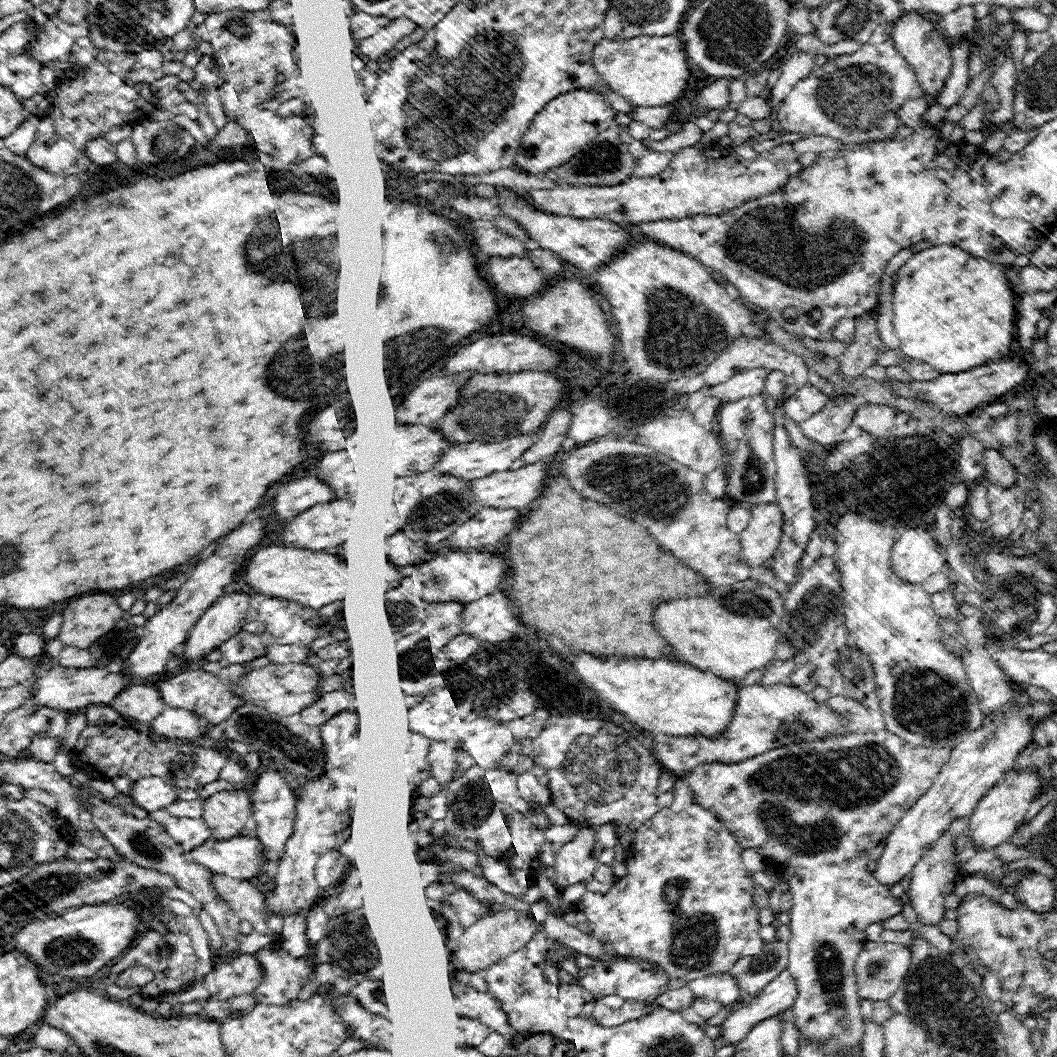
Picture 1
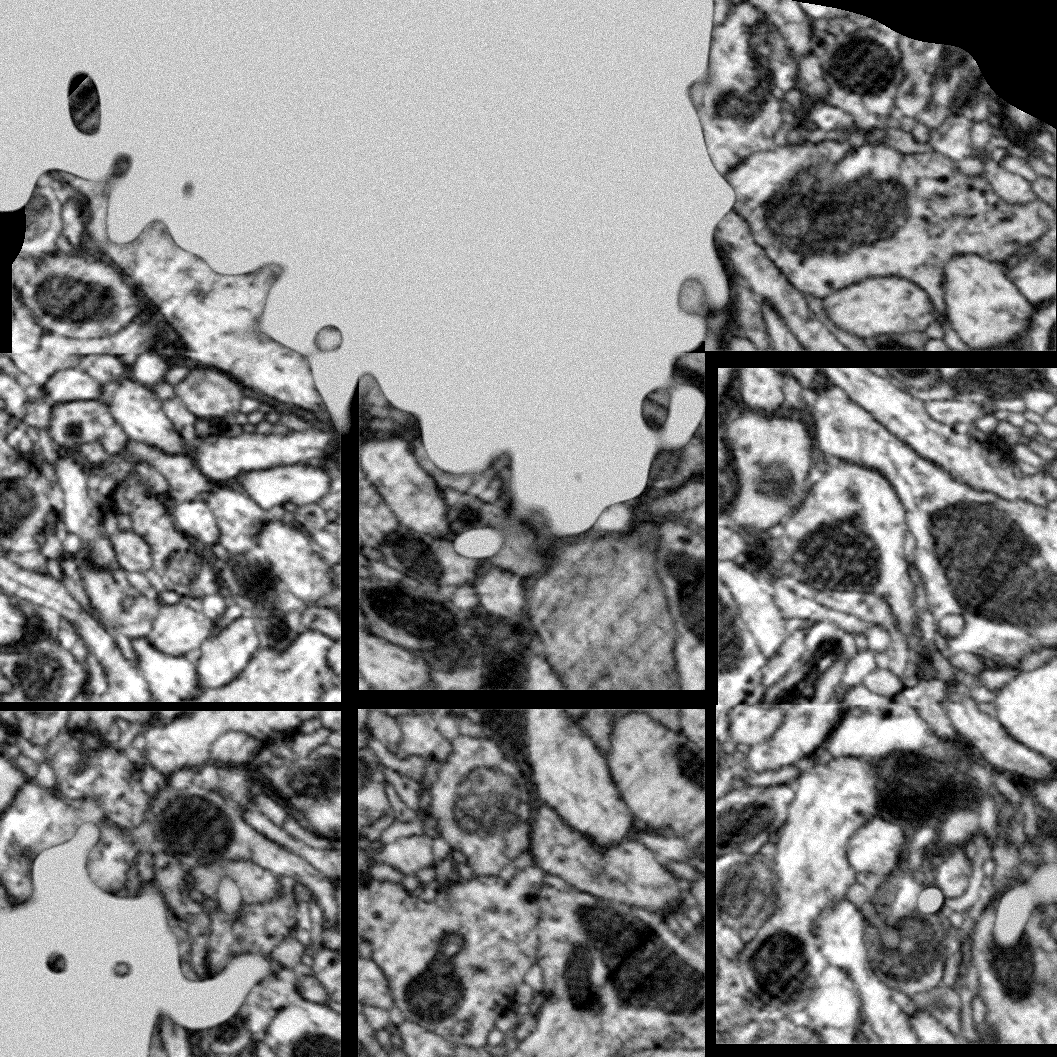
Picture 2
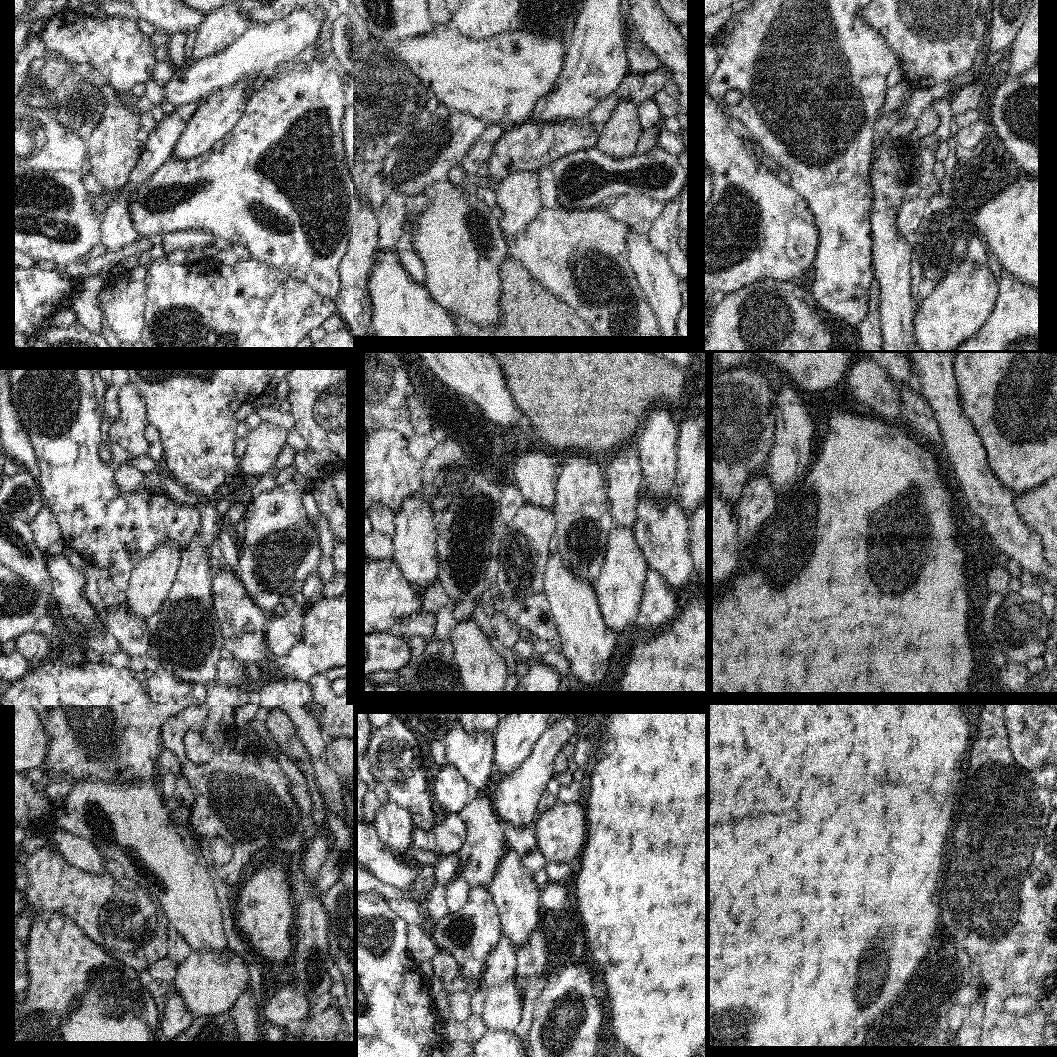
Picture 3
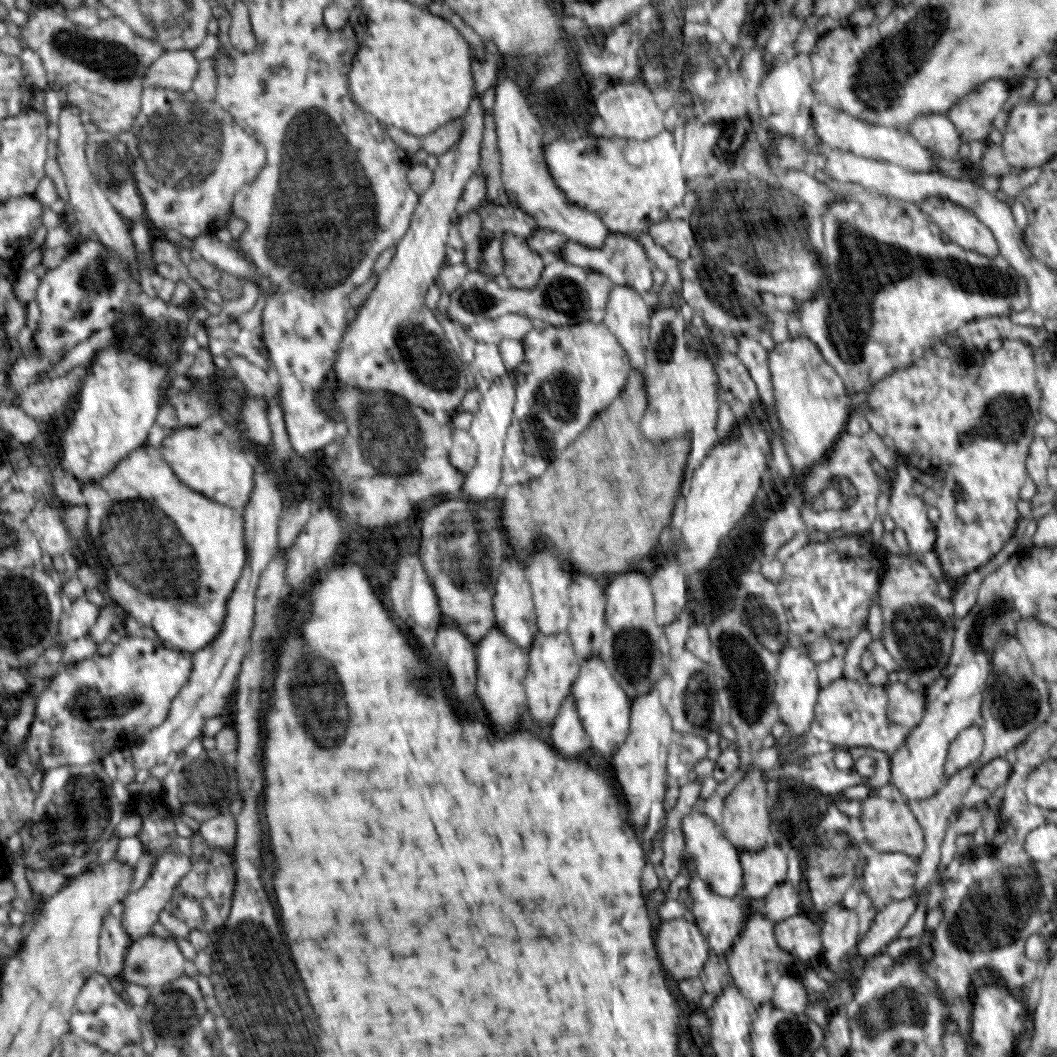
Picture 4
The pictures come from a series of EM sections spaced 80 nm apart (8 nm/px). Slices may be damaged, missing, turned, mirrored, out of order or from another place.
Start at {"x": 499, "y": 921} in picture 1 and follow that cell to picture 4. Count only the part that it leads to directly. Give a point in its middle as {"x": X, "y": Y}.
{"x": 1049, "y": 661}

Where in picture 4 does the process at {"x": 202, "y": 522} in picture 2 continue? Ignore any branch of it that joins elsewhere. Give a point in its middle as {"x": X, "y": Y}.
{"x": 781, "y": 903}

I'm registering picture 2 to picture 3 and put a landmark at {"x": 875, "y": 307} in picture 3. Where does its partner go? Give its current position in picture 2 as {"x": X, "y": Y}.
{"x": 847, "y": 395}

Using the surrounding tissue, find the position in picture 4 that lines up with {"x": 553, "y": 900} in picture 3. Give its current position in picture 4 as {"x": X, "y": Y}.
{"x": 696, "y": 1016}

